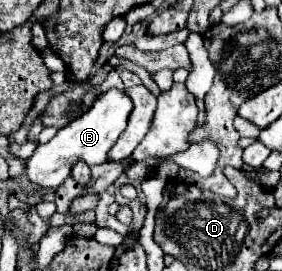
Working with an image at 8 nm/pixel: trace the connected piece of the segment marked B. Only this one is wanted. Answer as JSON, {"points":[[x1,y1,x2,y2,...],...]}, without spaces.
{"points":[[109,90,101,94,101,98,95,100,91,110,87,110,83,116,75,118,65,128,61,128,47,144,37,146,33,156,27,160,25,174,29,182,41,188,59,188,65,182,65,178,69,178,71,168,77,164,77,160,83,160,89,166,107,162,107,152,117,142,119,134,125,130,131,108,131,100,121,90]]}

